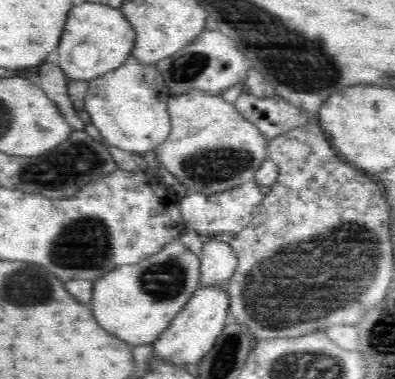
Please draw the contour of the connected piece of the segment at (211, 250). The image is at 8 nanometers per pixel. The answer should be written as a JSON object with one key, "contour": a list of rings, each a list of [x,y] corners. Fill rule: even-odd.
{"contour":[[[210,236],[204,243],[200,256],[199,287],[220,287],[224,289],[236,269],[236,257],[225,243]]]}

